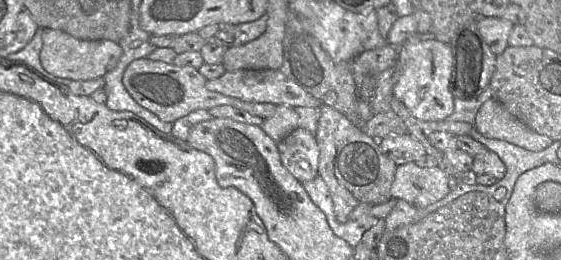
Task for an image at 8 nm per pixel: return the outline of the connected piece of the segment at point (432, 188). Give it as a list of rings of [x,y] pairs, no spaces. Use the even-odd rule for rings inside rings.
[[[409,162],[397,167],[391,186],[391,197],[404,200],[416,208],[425,208],[441,200],[450,192],[449,178],[449,175],[438,166],[420,168],[415,162]]]

